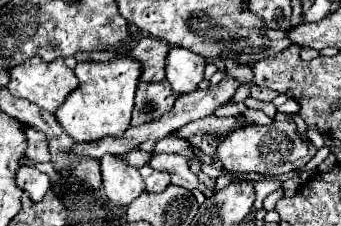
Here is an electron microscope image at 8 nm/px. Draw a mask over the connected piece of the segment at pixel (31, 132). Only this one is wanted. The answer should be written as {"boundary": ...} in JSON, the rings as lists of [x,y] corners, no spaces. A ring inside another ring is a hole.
{"boundary":[[[28,127],[26,135],[28,135],[26,157],[32,159],[34,163],[48,163],[50,161],[50,153],[48,153],[46,137],[38,129],[34,129],[34,127]]]}

